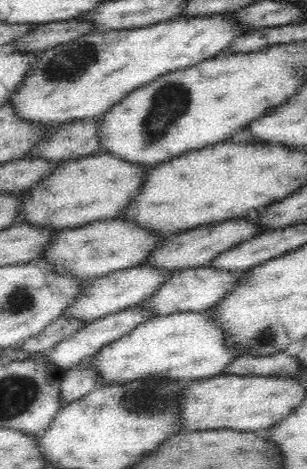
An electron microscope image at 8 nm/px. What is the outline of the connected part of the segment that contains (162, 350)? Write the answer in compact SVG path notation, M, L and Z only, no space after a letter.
M179 312L157 316L135 327L121 339L105 345L87 359L100 373L101 384L131 383L143 379L197 379L205 380L224 374L238 353L227 342L227 332L209 312Z

